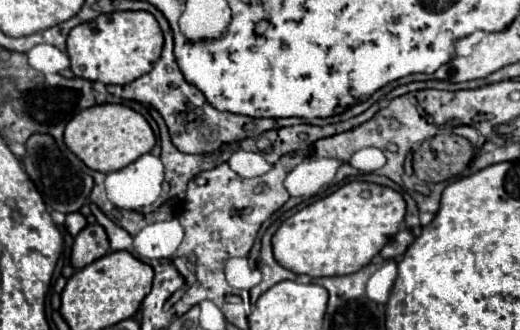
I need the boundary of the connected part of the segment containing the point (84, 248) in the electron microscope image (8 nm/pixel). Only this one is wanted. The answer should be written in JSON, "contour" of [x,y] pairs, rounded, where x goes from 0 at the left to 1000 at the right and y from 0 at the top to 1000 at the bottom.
{"contour":[[[169,679],[154,709],[142,721],[138,745],[138,806],[158,812],[173,794],[204,776],[212,764],[204,697],[192,679]]]}

